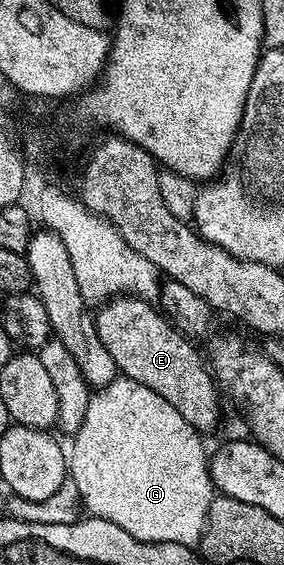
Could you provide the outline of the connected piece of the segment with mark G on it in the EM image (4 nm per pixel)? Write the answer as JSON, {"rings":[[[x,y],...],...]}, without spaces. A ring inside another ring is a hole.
{"rings":[[[117,375],[109,385],[91,394],[86,419],[82,419],[82,427],[70,443],[70,479],[78,483],[83,508],[91,516],[118,523],[122,531],[139,541],[196,547],[214,496],[210,457],[207,452],[204,454],[204,441],[162,395],[134,379]]]}

